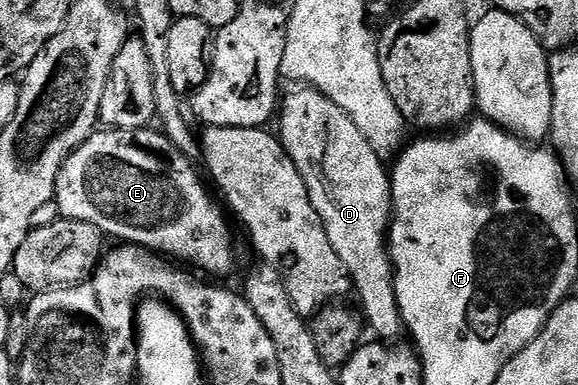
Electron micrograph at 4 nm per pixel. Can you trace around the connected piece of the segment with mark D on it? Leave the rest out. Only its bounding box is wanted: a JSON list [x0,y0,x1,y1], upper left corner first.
[278,88,405,340]

